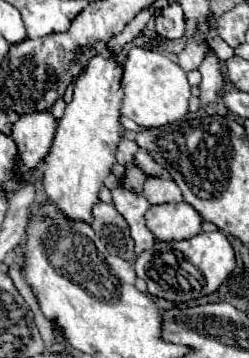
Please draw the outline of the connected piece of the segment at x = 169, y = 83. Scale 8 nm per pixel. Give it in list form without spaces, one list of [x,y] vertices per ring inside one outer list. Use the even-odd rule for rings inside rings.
[[[133,46],[123,62],[123,106],[121,114],[137,122],[141,128],[161,128],[175,120],[183,120],[187,114],[187,104],[191,98],[191,86],[185,72],[173,64],[169,58],[155,50]]]

